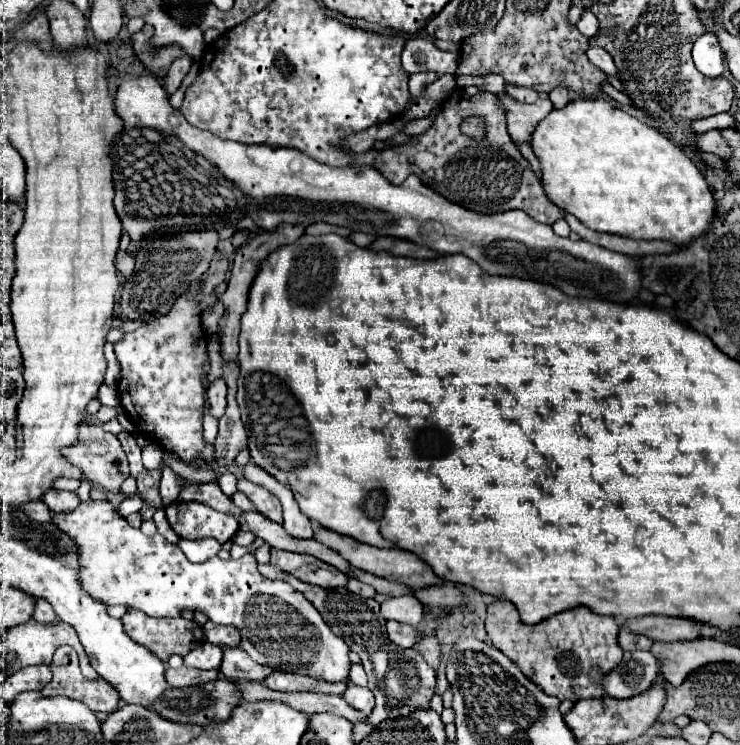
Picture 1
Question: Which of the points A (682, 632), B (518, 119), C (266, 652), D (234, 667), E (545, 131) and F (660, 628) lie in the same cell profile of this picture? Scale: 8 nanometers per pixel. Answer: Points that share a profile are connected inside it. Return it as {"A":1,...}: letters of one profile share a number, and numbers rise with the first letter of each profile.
{"A":1,"B":2,"C":3,"D":4,"E":5,"F":1}

